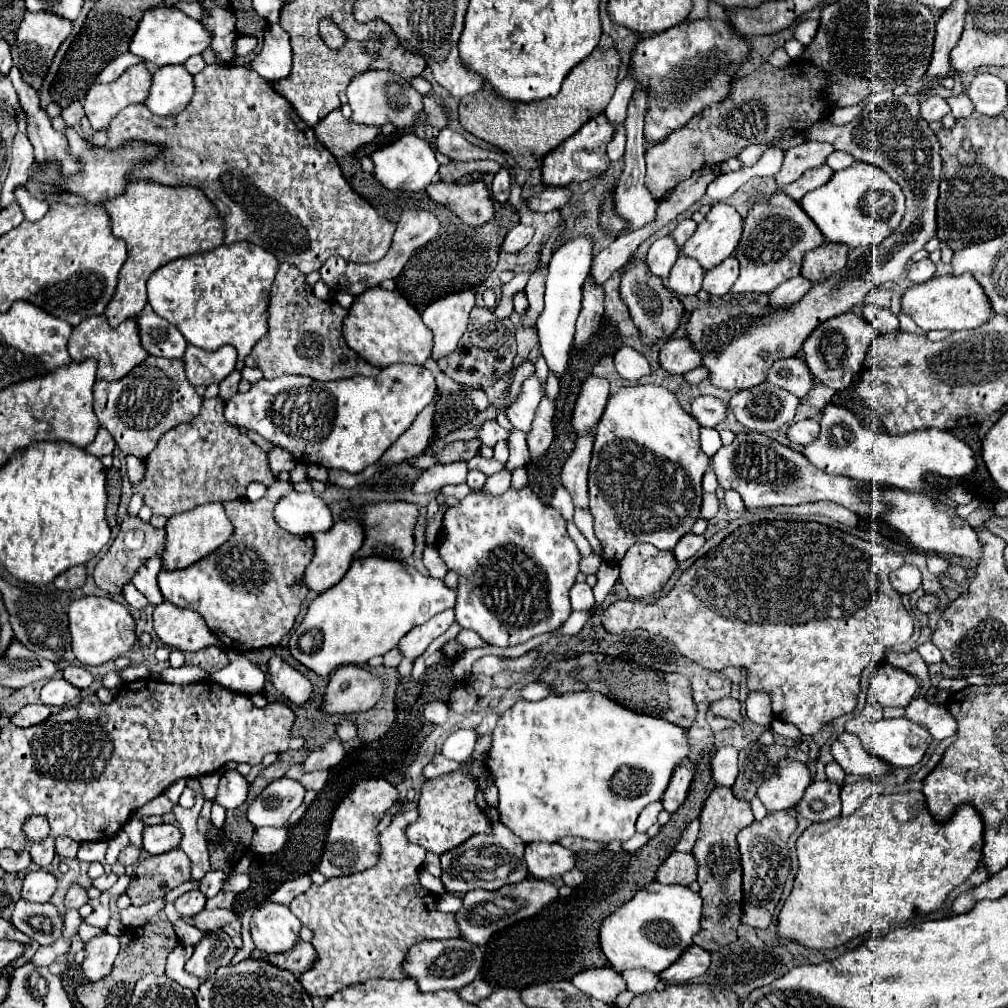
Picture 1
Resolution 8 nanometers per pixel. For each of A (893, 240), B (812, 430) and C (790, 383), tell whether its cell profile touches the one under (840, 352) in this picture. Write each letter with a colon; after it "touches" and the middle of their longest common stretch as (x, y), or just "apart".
A: touches (821, 323)
B: apart
C: touches (807, 366)

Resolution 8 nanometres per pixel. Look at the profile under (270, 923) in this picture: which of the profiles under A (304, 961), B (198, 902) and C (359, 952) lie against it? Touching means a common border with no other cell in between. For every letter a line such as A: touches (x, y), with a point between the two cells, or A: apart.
A: touches (277, 953)
B: apart
C: touches (294, 915)

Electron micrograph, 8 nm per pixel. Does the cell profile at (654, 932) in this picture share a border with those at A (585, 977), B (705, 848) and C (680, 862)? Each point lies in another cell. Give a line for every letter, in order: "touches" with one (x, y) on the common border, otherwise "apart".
A: touches (614, 970)
B: touches (700, 917)
C: touches (671, 883)

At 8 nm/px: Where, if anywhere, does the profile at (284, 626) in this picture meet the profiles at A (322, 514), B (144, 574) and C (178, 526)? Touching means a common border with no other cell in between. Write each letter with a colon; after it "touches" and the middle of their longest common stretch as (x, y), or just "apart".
A: touches (279, 526)
B: touches (159, 586)
C: touches (210, 551)

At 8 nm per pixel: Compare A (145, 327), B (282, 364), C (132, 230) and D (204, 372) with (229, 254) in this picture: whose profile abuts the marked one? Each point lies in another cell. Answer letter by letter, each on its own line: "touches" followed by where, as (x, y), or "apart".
A: touches (172, 325)
B: touches (266, 312)
C: touches (176, 259)
D: touches (214, 349)

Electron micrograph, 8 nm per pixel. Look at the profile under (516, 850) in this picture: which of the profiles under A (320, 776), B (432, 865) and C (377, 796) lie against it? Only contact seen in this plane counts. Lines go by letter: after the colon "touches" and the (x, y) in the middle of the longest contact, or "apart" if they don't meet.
A: apart
B: touches (440, 866)
C: apart

